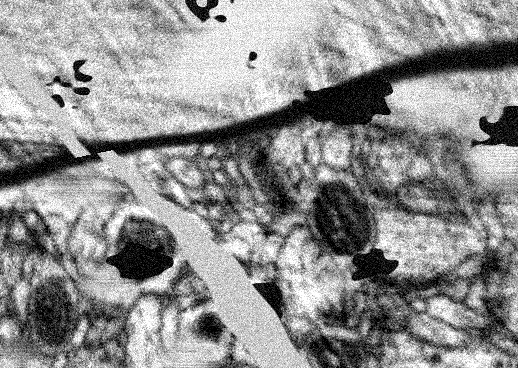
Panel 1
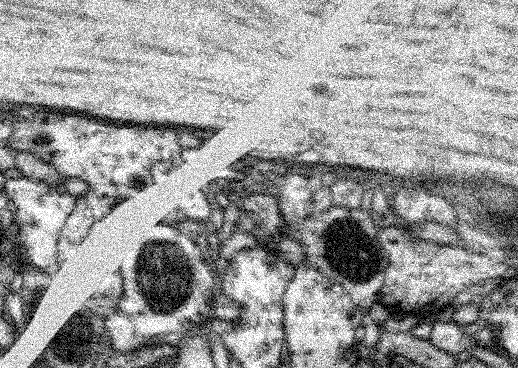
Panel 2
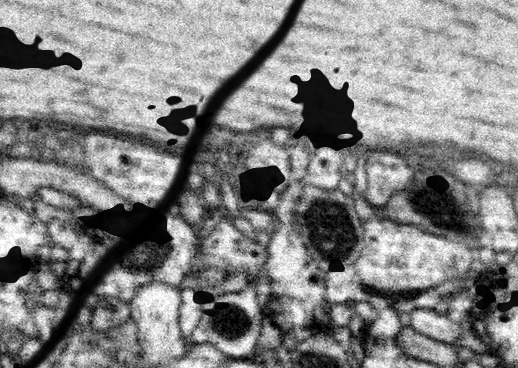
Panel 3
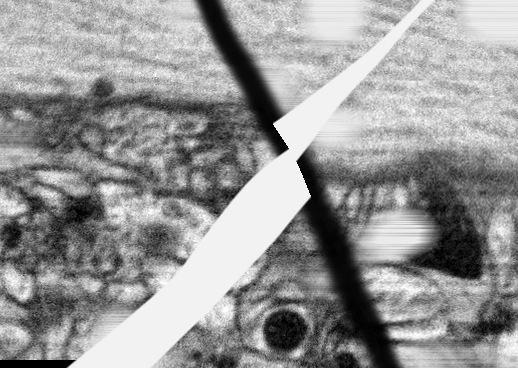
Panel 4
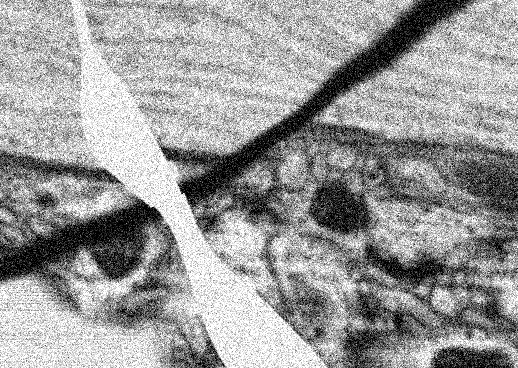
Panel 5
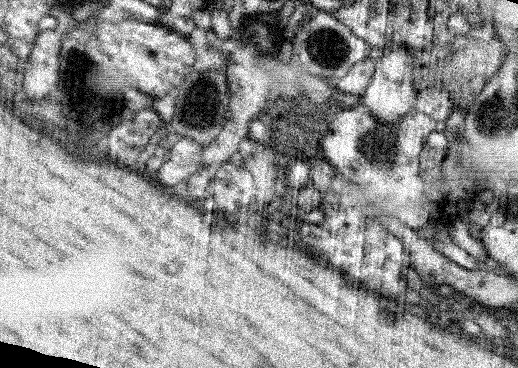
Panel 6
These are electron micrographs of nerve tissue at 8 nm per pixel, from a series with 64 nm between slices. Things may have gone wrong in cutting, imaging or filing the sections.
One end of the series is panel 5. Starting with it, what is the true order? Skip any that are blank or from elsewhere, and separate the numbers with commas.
5, 2, 1, 3, 6, 4

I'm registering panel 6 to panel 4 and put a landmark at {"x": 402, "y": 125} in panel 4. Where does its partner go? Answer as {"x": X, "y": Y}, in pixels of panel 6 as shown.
{"x": 89, "y": 200}

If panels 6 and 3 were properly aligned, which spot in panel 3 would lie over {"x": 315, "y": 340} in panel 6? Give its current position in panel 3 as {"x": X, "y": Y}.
{"x": 166, "y": 70}

